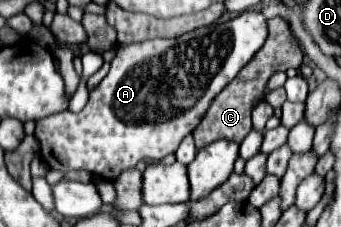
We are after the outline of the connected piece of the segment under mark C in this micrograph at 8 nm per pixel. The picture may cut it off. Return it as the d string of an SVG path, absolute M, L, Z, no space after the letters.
M273 17L267 21L267 27L269 27L267 43L255 53L251 63L247 63L247 67L243 67L243 71L239 71L239 75L213 99L205 117L195 127L193 139L195 139L197 149L207 147L209 143L213 143L217 139L231 139L235 143L241 143L247 137L247 133L251 131L251 111L261 101L269 77L275 71L287 71L287 69L301 67L301 61L303 61L301 45L295 41L287 21L283 17Z

